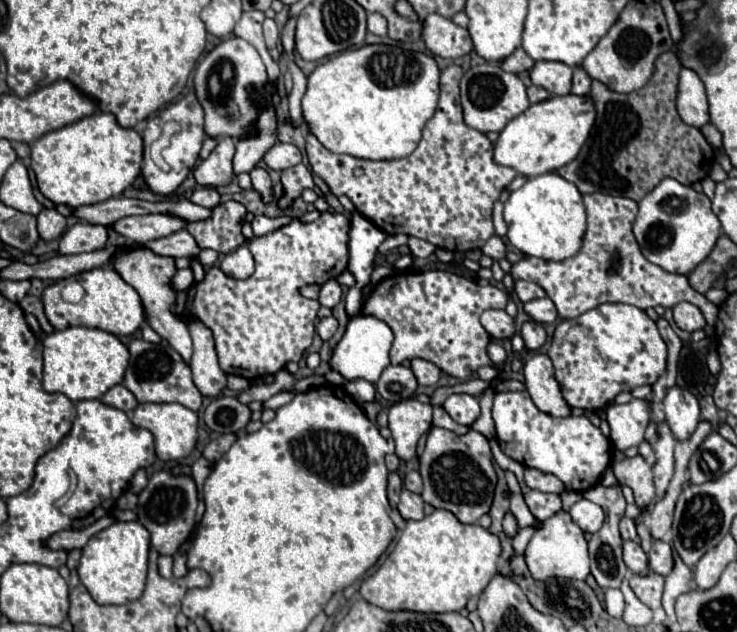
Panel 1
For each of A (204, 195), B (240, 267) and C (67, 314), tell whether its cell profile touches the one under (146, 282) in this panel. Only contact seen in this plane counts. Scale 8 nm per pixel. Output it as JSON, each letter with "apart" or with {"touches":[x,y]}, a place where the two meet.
{"A":"apart","B":"apart","C":{"touches":[132,287]}}

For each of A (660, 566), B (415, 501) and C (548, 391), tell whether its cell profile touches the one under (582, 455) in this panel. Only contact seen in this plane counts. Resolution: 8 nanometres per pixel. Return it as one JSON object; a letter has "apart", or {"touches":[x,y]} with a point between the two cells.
{"A":"apart","B":"apart","C":{"touches":[541,409]}}

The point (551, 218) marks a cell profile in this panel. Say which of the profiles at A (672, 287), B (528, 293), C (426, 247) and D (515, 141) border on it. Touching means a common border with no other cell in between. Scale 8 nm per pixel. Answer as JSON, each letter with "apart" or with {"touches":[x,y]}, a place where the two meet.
{"A":{"touches":[580,244]},"B":"apart","C":"apart","D":{"touches":[542,173]}}

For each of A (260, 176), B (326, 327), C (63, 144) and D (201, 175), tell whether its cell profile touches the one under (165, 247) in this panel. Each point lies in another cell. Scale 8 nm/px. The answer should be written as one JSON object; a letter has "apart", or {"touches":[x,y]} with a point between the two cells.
{"A":"apart","B":"apart","C":"apart","D":"apart"}

